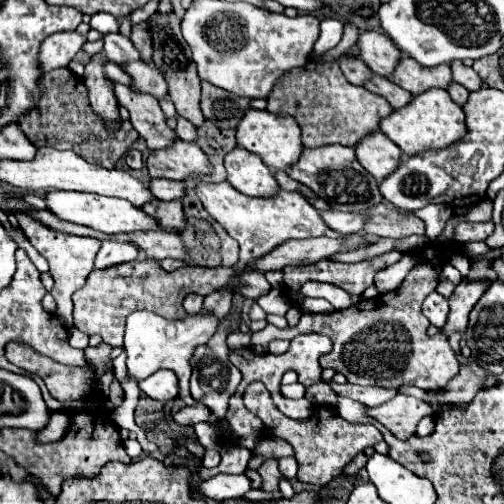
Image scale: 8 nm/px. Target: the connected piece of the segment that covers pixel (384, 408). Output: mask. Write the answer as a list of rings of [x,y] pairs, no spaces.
[[[396,395],[392,401],[368,409],[368,415],[382,423],[396,439],[408,439],[416,433],[416,425],[422,417],[430,415],[432,407],[426,401],[410,397],[410,395]]]

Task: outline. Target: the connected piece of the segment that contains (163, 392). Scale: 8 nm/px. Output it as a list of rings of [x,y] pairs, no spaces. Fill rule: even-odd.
[[[158,371],[156,375],[150,375],[138,385],[150,399],[156,399],[164,405],[174,397],[178,397],[178,379],[172,371]]]

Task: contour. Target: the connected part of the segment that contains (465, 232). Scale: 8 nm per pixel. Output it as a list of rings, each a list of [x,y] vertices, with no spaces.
[[[460,221],[454,229],[454,241],[466,243],[466,241],[484,241],[494,231],[494,223],[468,223]]]

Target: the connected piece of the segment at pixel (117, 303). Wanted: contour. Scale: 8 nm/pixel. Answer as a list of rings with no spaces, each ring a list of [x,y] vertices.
[[[136,259],[132,263],[122,263],[120,267],[112,267],[108,271],[92,271],[92,275],[88,275],[86,285],[72,295],[74,325],[86,335],[100,335],[110,347],[122,347],[126,317],[132,311],[146,309],[164,319],[184,319],[182,299],[188,293],[198,293],[206,297],[214,291],[222,291],[224,287],[248,299],[258,299],[270,291],[270,283],[264,275],[258,275],[258,271],[238,271],[236,275],[236,269],[230,267],[208,269],[184,265],[178,271],[166,273],[154,259]]]

